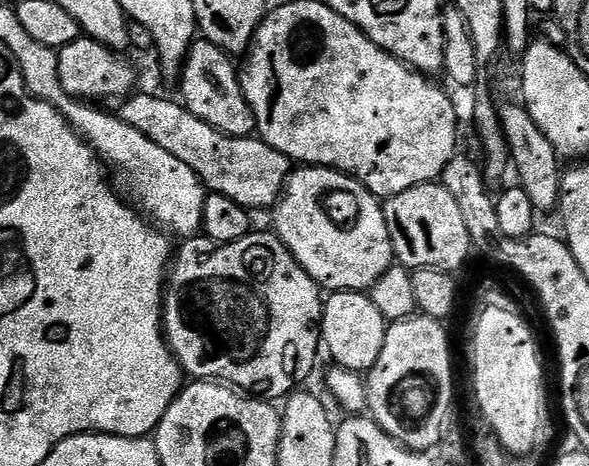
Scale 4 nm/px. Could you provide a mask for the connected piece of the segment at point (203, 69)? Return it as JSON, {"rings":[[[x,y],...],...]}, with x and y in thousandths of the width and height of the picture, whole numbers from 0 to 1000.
{"rings":[[[341,79],[331,82],[307,155],[307,210],[316,236],[340,251],[340,260],[360,268],[360,277],[402,298],[414,298],[430,292],[435,275],[431,245],[411,197],[406,146],[397,146],[397,135],[399,129],[367,97]]]}

